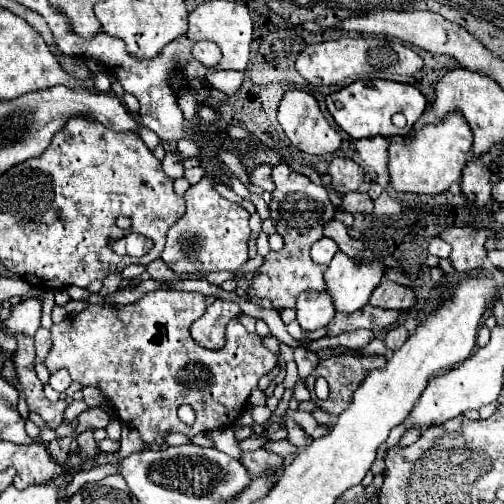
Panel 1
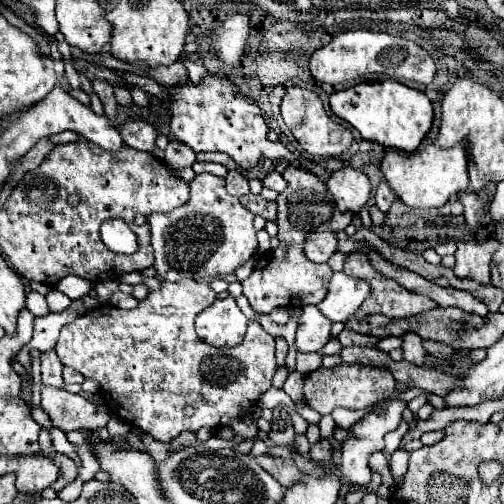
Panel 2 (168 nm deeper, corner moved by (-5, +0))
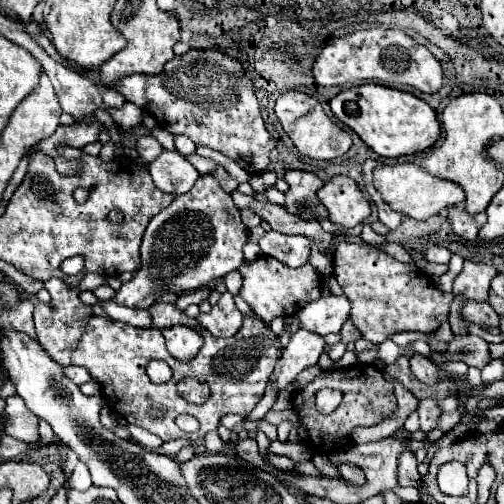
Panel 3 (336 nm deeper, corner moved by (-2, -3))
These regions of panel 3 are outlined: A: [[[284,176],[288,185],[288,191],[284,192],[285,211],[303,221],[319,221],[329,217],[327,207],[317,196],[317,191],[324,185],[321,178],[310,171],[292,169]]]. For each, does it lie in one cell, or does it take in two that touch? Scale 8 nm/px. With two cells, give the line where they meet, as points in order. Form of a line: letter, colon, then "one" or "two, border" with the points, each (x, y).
A: one

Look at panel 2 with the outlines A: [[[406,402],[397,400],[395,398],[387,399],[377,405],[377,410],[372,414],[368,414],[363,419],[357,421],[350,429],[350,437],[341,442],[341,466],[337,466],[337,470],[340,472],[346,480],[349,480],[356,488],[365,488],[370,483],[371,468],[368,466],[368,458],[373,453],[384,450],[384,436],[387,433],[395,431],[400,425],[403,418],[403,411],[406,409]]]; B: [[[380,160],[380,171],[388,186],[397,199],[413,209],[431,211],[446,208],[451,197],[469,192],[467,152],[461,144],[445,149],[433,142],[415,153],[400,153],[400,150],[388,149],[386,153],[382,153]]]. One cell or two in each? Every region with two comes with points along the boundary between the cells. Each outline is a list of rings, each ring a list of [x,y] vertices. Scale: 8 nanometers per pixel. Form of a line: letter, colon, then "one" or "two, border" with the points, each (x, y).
A: one
B: one

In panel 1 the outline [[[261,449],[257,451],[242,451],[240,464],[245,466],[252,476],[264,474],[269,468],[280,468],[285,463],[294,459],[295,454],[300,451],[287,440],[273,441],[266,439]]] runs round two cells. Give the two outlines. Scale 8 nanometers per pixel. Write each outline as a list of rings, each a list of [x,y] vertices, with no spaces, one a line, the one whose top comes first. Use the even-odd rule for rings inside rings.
[[[266,439],[262,449],[266,449],[267,451],[275,452],[276,455],[283,457],[285,463],[290,462],[290,460],[294,459],[295,454],[300,451],[296,446],[294,447],[291,443],[288,443],[287,440],[281,441],[273,441],[270,439]]]
[[[262,448],[257,449],[257,451],[242,451],[241,459],[238,461],[245,466],[245,469],[252,476],[264,474],[269,468],[280,468],[285,465],[283,457]]]

